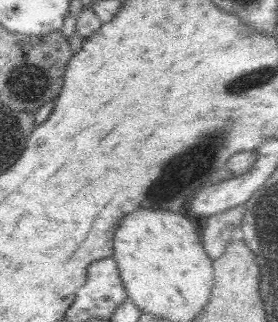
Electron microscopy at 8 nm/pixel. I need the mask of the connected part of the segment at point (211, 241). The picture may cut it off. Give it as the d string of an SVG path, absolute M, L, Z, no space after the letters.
M241 208L228 210L211 215L207 220L207 227L203 229L202 244L205 253L213 260L221 257L226 250L226 245L231 241L233 229L242 224L244 213Z

